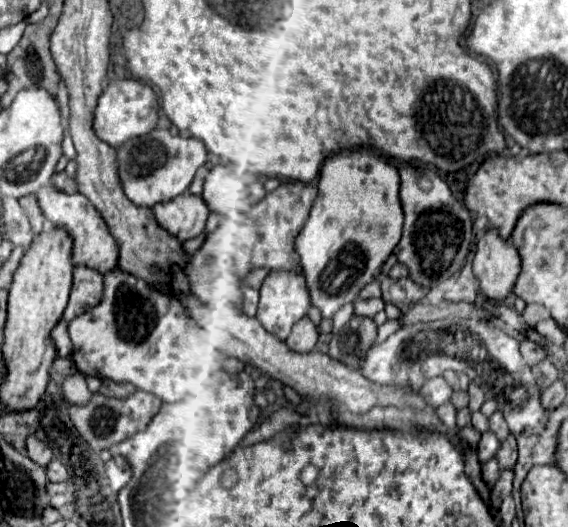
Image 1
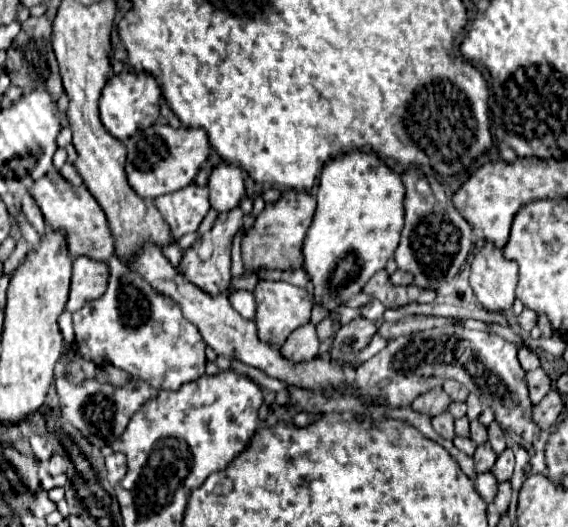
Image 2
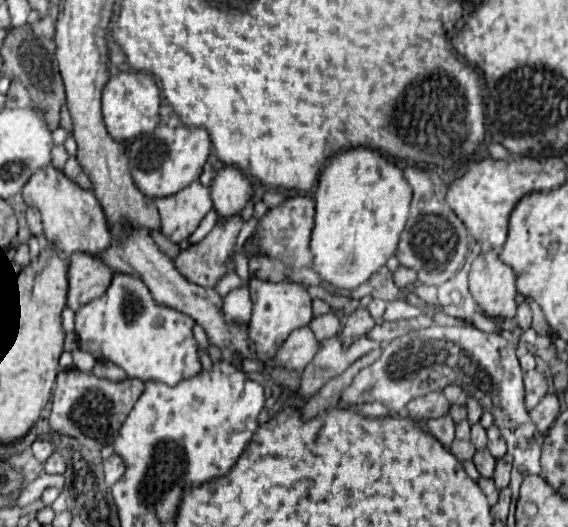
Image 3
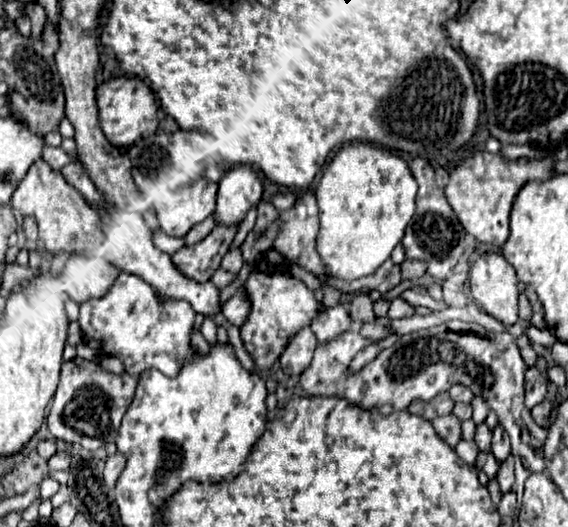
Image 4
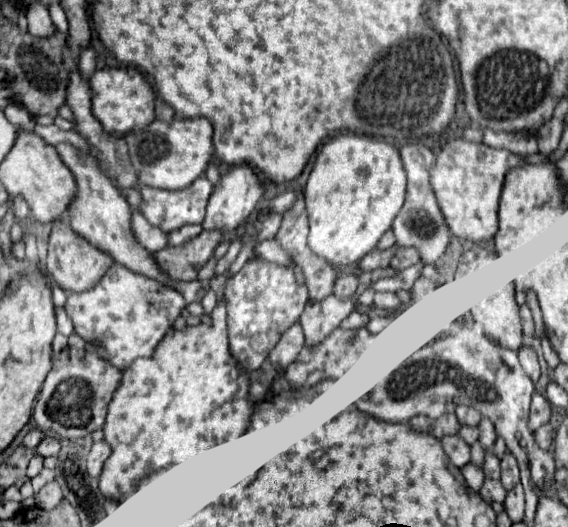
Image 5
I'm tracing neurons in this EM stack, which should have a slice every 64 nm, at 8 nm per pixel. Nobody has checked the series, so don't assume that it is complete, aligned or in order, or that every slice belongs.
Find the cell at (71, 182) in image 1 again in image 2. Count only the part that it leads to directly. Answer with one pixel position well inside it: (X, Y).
(69, 171)

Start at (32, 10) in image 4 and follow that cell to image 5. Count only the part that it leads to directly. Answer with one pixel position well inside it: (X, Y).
(40, 25)

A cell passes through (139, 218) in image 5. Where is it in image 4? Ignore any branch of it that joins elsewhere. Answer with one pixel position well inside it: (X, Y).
(165, 243)

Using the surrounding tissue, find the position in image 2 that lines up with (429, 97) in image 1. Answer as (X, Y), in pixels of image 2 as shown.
(428, 104)

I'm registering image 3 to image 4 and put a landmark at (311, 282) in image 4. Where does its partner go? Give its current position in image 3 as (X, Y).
(307, 286)

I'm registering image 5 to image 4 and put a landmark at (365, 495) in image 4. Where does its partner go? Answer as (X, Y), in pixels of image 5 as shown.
(363, 502)

